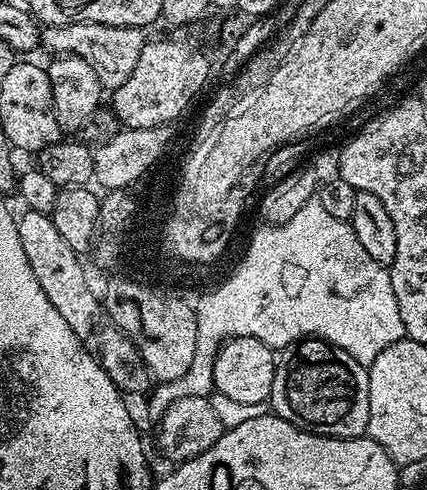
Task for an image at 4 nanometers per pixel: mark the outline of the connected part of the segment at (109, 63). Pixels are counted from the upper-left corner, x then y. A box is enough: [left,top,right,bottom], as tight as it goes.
[40,23,146,91]

